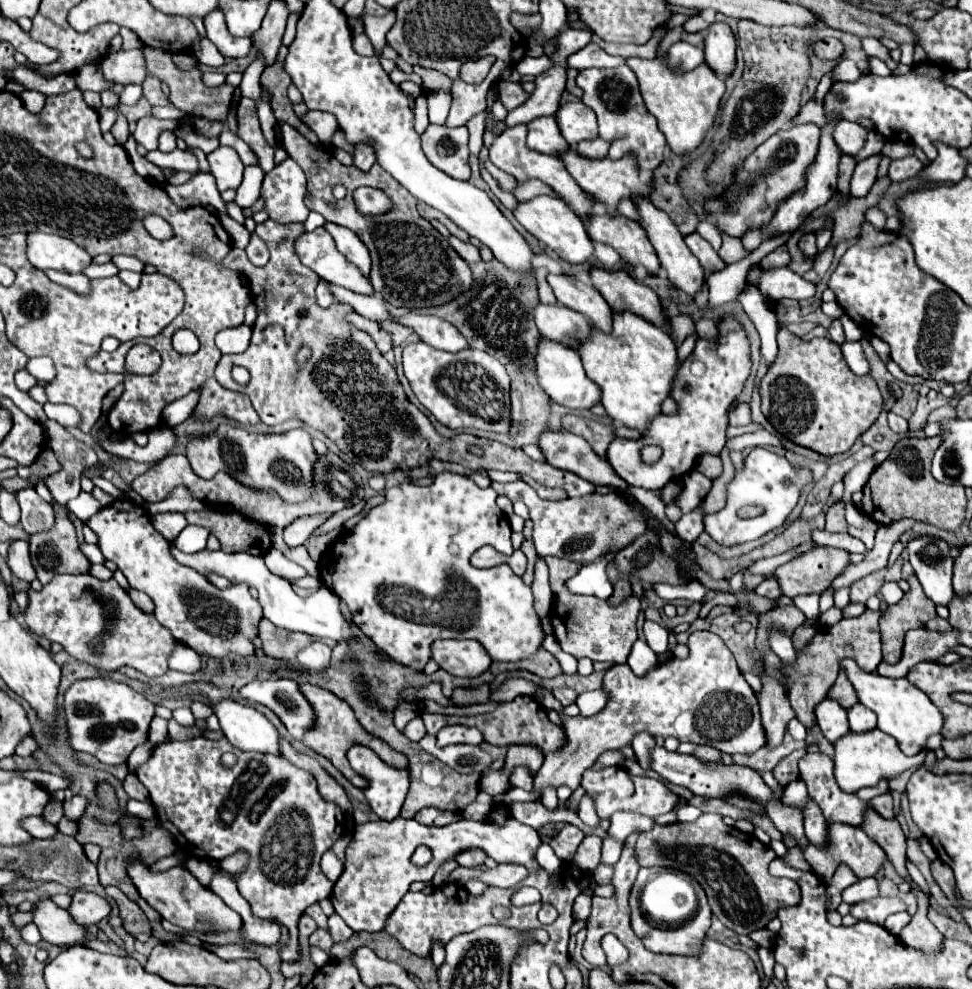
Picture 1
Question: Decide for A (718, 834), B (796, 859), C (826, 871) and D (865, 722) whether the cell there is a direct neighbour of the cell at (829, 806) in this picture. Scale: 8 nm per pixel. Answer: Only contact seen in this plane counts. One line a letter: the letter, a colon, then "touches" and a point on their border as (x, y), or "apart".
A: apart
B: apart
C: touches (844, 823)
D: apart

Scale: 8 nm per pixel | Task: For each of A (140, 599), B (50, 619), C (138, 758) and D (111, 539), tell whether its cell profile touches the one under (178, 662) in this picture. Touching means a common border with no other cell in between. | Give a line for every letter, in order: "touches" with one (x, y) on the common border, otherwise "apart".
A: apart
B: touches (171, 655)
C: apart
D: touches (191, 648)

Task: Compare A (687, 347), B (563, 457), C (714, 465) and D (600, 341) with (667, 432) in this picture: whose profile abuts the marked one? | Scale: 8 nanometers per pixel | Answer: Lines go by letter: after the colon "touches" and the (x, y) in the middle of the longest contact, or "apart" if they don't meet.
A: touches (690, 352)
B: touches (616, 471)
C: touches (702, 455)
D: touches (675, 380)

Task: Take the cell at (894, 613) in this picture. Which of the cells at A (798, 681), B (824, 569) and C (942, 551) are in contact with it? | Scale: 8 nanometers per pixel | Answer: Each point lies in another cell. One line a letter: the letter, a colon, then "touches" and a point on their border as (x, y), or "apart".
A: touches (879, 636)
B: apart
C: touches (924, 590)

